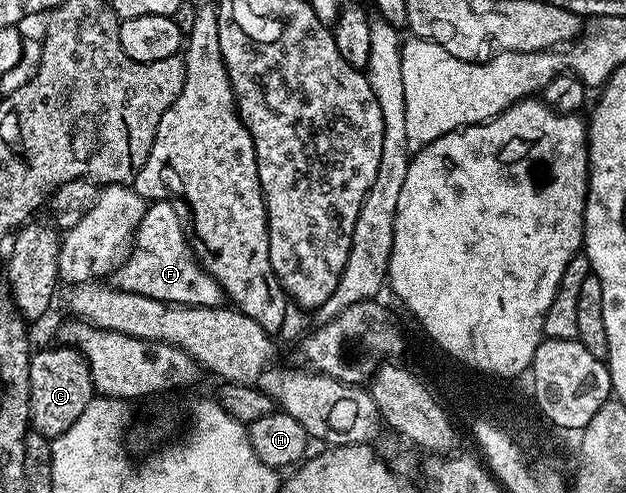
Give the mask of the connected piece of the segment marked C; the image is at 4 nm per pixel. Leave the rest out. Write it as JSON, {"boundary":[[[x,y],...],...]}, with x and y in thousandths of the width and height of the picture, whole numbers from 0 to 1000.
{"boundary":[[[105,700],[58,710],[46,740],[46,781],[50,783],[50,856],[54,872],[83,892],[91,888],[129,838],[136,822],[153,799],[152,775],[145,769],[145,742],[128,712]]]}

